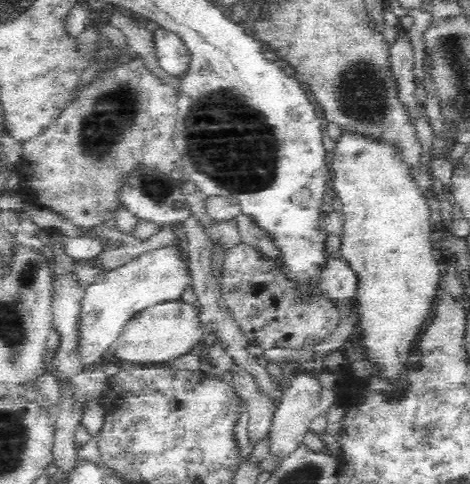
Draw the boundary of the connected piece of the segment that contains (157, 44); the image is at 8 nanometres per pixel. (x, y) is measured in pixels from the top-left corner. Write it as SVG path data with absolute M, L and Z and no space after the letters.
M161 27L154 31L154 52L162 71L173 77L185 78L192 59L191 53L173 30Z

